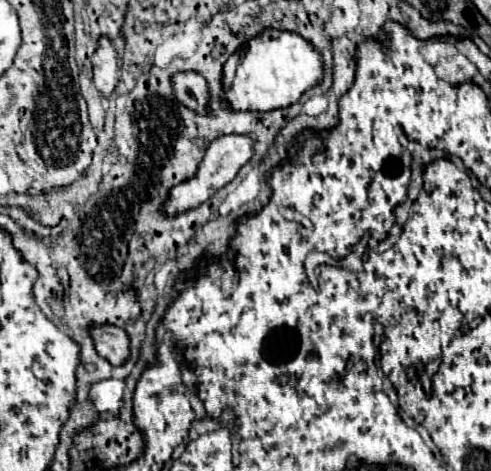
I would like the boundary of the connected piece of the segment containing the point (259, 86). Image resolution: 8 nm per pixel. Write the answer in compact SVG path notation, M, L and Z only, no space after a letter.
M263 30L223 64L223 94L237 112L269 112L295 104L305 90L319 84L321 74L321 56L307 40L291 32Z

